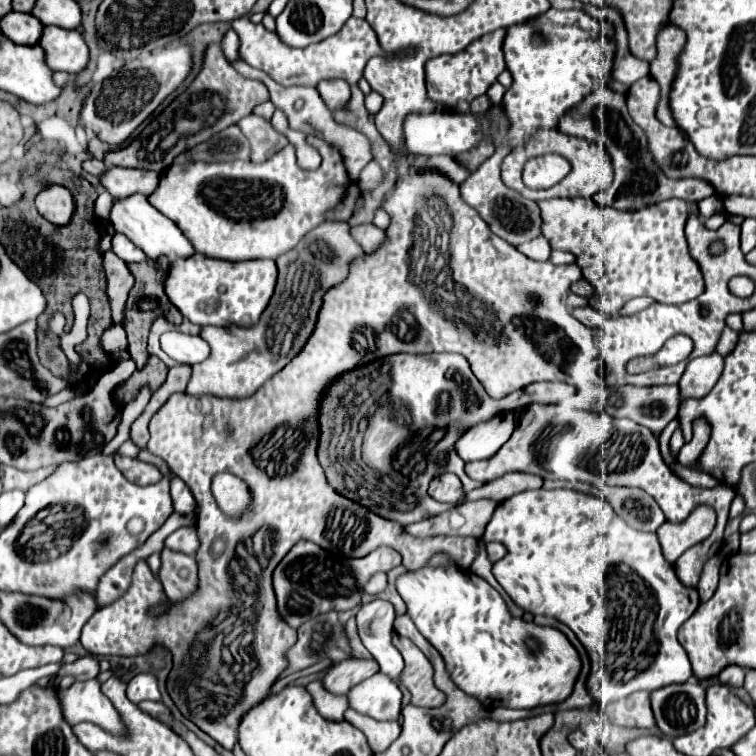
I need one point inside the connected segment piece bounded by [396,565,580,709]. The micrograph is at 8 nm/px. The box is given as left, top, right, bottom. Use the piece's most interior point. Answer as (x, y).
(484, 649)

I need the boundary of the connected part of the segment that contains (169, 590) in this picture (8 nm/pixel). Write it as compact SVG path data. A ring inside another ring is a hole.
M164 549L160 553L162 565L160 565L160 581L164 585L164 593L168 599L182 601L186 599L192 591L198 587L198 569L196 569L196 559L190 555L180 555L172 553L170 549Z

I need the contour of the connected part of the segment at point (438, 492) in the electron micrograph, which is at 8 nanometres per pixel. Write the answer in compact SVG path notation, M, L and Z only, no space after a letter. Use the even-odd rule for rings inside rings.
M442 473L442 475L436 475L430 483L430 489L428 489L428 495L436 501L444 501L444 503L458 503L462 497L464 497L464 491L462 491L462 483L456 475L452 473Z

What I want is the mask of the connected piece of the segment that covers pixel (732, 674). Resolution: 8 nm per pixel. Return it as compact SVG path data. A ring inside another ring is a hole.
M728 667L718 675L718 679L730 687L742 687L744 685L744 671L740 667Z

